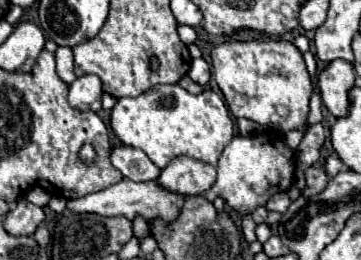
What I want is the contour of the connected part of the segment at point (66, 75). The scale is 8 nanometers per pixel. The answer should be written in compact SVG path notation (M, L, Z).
M58 46L56 50L56 72L58 76L66 82L72 84L76 74L74 74L74 60L72 60L72 50L68 46Z

